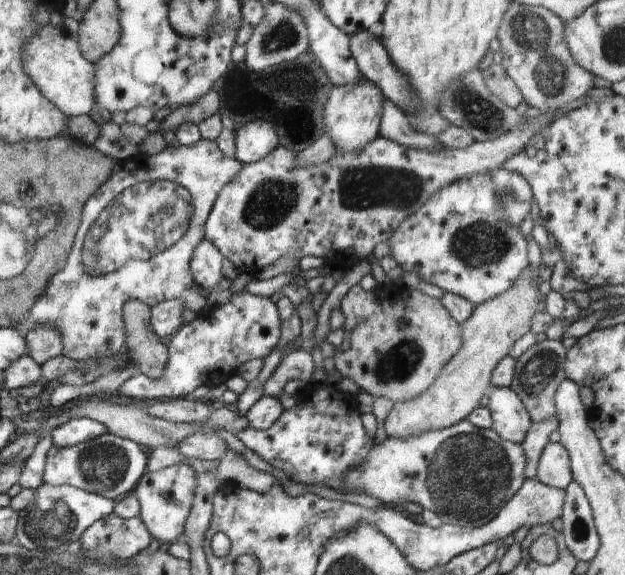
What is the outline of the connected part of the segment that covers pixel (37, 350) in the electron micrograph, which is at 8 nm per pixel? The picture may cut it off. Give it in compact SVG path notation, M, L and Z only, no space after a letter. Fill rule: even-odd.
M39 325L25 336L30 356L39 365L63 354L62 332L53 325Z

